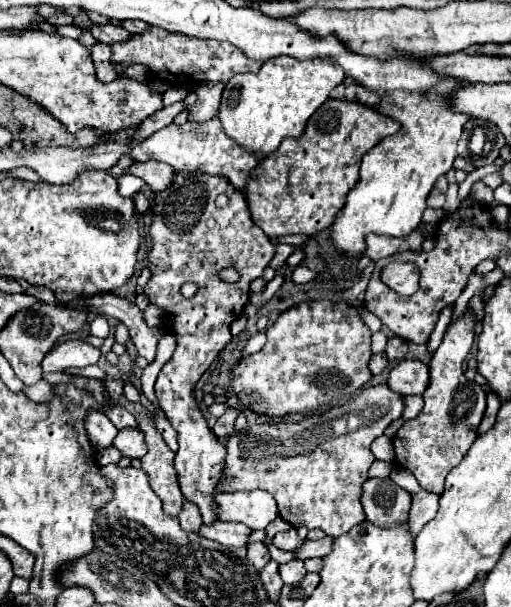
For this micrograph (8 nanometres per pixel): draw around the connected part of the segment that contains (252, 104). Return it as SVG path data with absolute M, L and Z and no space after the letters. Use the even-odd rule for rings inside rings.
M278 56L266 60L256 74L238 74L226 84L218 118L232 140L256 156L268 156L280 146L282 138L302 136L308 118L344 78L346 74L332 60L300 62L290 56Z

